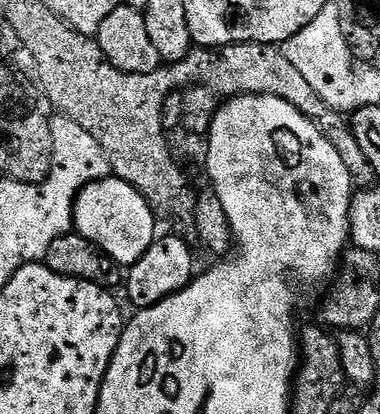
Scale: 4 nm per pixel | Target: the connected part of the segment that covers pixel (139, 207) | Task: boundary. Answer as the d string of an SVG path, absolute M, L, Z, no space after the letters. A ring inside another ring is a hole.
M115 176L83 186L76 198L75 233L100 247L121 268L133 266L146 252L146 248L156 241L156 225L158 219L144 197L130 184Z

